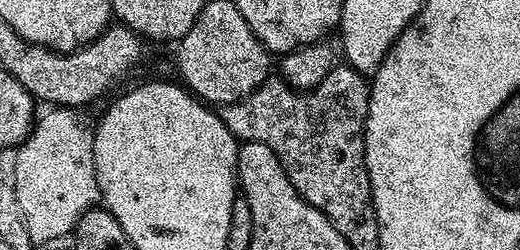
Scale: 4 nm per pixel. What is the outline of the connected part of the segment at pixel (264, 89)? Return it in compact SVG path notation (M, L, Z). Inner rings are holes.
M339 63L334 66L333 71L324 79L324 83L320 83L315 89L307 89L299 91L293 89L291 85L283 83L278 79L267 80L265 85L261 85L255 93L250 93L244 101L234 101L231 105L221 106L220 116L222 121L228 127L228 131L232 131L232 135L238 138L239 142L259 141L269 147L276 155L276 159L280 163L280 167L284 167L284 171L288 175L288 179L292 183L292 187L296 187L296 191L308 202L312 207L316 207L321 213L334 224L336 221L378 221L374 214L374 200L372 199L372 187L368 177L368 167L366 166L366 116L368 115L368 103L370 102L370 87L367 78L359 73L357 69L350 68L349 64Z

